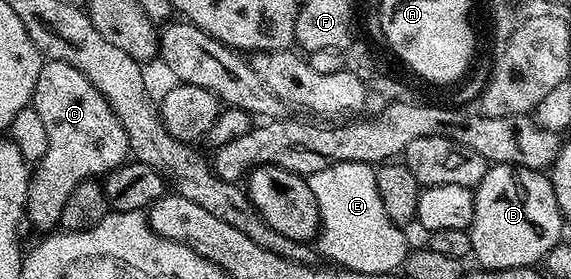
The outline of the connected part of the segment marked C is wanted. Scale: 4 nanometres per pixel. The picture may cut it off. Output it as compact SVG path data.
M46 60L43 63L32 106L40 114L44 130L48 130L48 150L31 171L24 216L28 224L46 234L59 227L61 211L76 186L122 167L131 150L128 134L124 134L124 126L113 106L80 70L68 66L68 62Z

